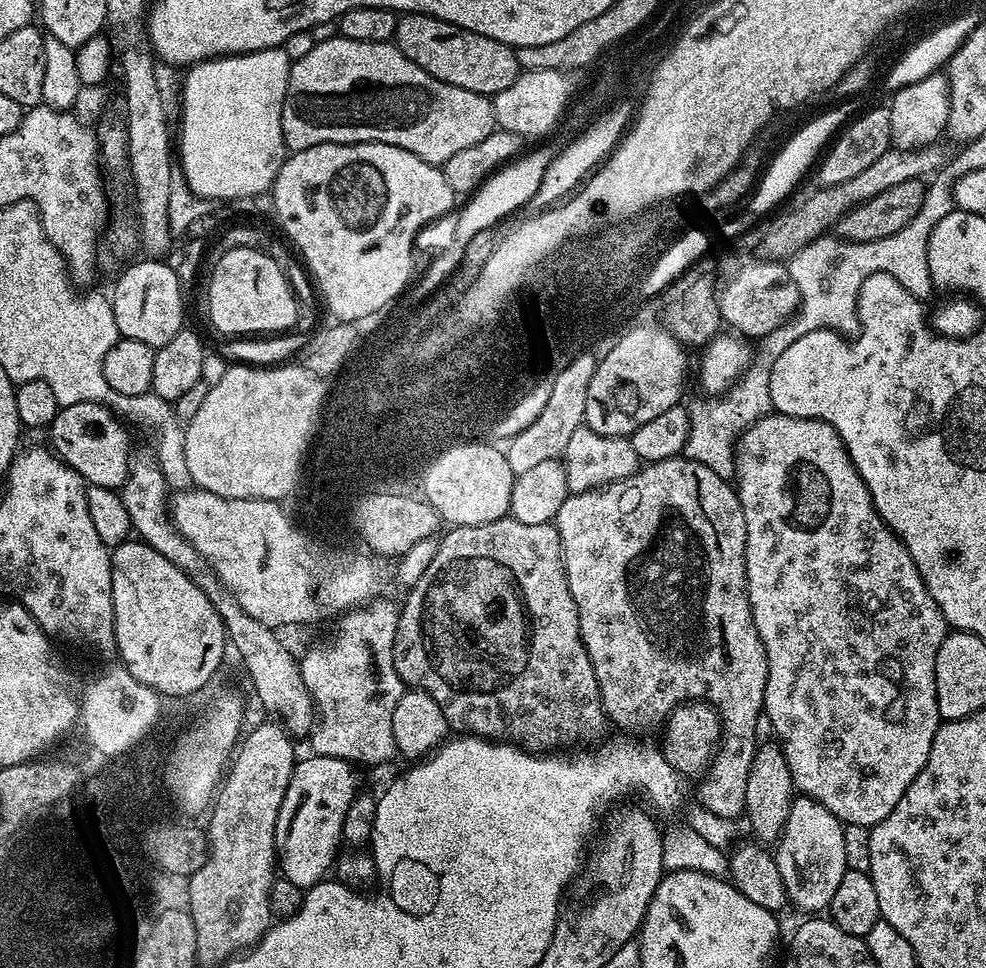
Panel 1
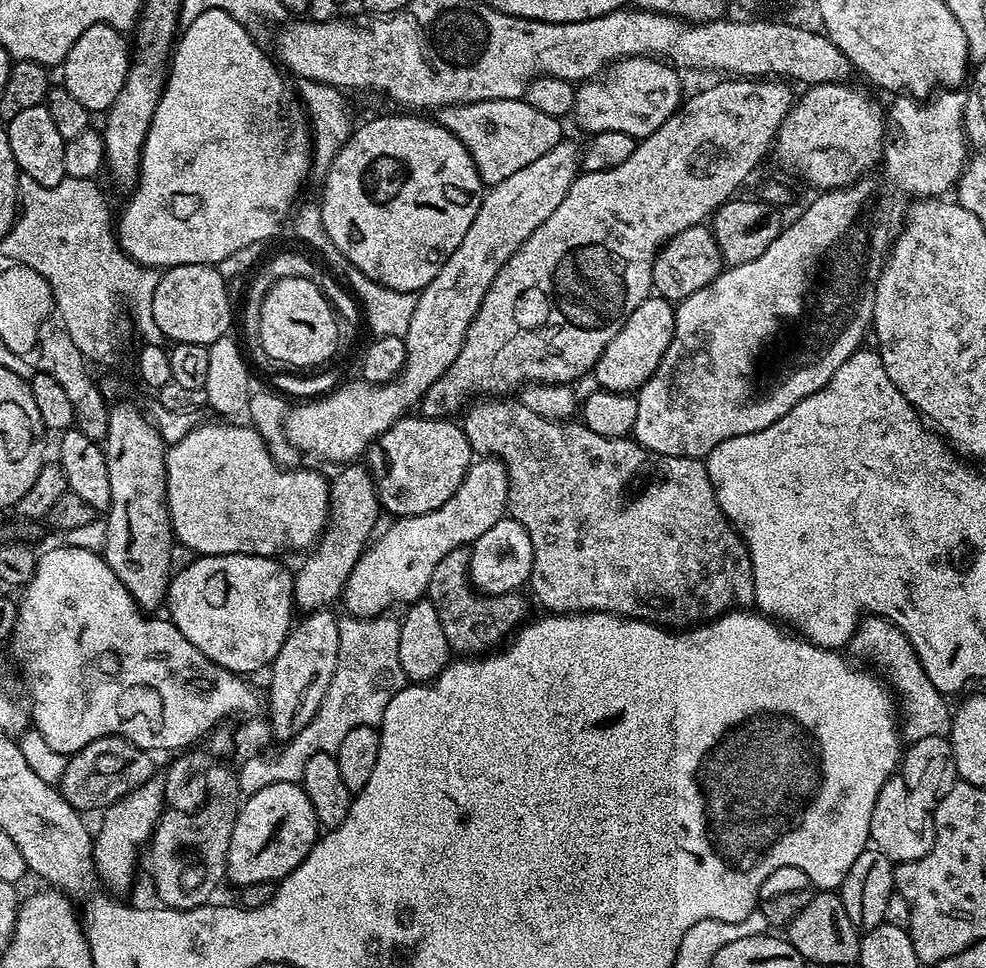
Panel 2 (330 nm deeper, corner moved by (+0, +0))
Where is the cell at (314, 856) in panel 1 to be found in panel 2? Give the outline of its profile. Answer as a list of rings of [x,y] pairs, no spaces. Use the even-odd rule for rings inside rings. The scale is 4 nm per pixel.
[[[278,782],[265,788],[258,788],[256,793],[241,803],[240,813],[236,816],[234,834],[230,834],[227,879],[233,880],[236,886],[267,880],[279,882],[303,862],[306,854],[310,854],[310,850],[316,845],[317,839],[318,825],[314,806],[310,806],[310,798],[300,784]]]

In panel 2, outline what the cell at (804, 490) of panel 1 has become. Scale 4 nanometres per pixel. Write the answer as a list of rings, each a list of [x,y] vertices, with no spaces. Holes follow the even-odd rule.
[[[865,615],[852,636],[850,651],[857,656],[857,661],[869,660],[873,664],[871,667],[883,677],[894,693],[902,713],[902,736],[905,741],[944,736],[949,731],[950,704],[948,708],[944,701],[947,700],[945,693],[937,690],[934,682],[930,682],[926,670],[922,670],[922,662],[914,646],[906,638],[906,634],[902,634],[897,624],[892,624],[880,616]]]

